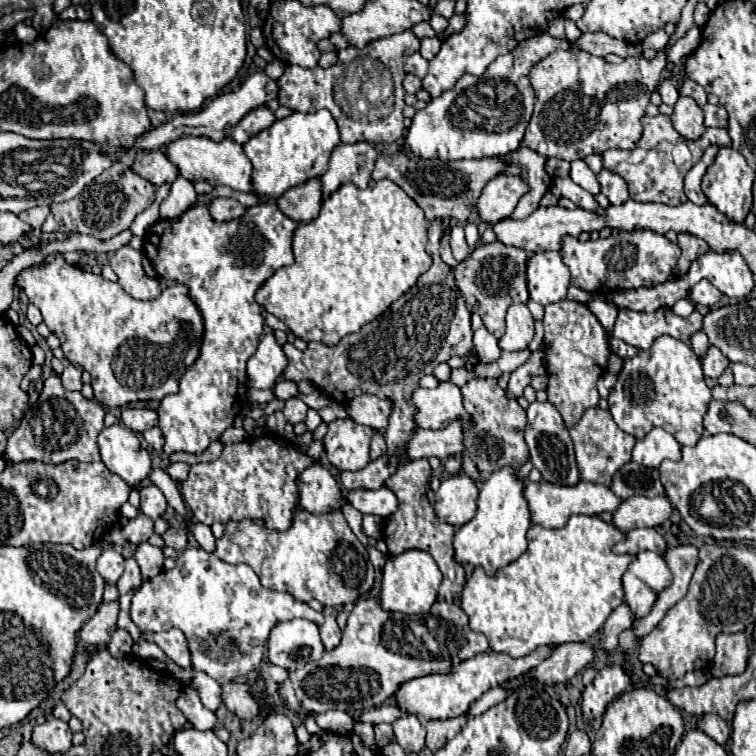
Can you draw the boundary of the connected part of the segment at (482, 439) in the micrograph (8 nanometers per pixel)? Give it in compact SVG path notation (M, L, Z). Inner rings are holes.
M473 377L461 387L463 405L465 405L465 423L463 423L463 445L467 457L477 465L481 473L493 473L505 465L521 467L529 457L525 443L525 409L517 403L515 397L509 397L493 377Z

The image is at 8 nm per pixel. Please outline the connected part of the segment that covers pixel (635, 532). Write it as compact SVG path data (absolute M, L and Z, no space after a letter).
M631 529L625 533L625 539L619 541L613 551L615 553L629 553L629 555L637 555L639 551L657 551L657 553L665 553L667 543L665 537L657 531L657 529Z

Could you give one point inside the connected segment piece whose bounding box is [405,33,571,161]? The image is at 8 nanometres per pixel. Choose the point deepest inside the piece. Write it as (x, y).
(486, 116)

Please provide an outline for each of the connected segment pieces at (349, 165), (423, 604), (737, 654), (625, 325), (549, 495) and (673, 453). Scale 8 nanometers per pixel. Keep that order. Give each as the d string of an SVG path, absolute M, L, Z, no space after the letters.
M351 143L351 145L339 145L329 161L329 169L325 175L321 175L323 185L323 197L329 197L335 189L339 189L339 183L355 183L359 189L365 189L371 171L377 159L377 151L371 143Z
M407 549L399 555L391 555L383 567L383 583L381 583L381 607L385 611L401 611L401 613L427 613L437 599L437 589L441 585L441 569L435 559L421 549Z
M721 633L717 635L717 655L711 665L713 677L739 675L747 667L749 645L745 633Z
M661 308L653 313L637 313L637 311L619 311L611 337L617 337L637 349L649 349L653 341L661 335L671 335L681 341L689 341L689 337L699 331L703 325L703 315L693 311L691 317L681 318L671 309Z
M527 481L525 485L525 497L529 499L529 511L531 511L531 521L539 523L543 527L563 527L569 519L569 515L583 513L583 515L599 515L603 511L617 511L621 505L621 497L617 497L609 487L589 483L589 481L579 481L577 485L553 485L547 481L541 483L531 483Z
M661 427L653 429L643 439L639 439L633 449L633 461L641 463L645 467L657 469L665 459L679 461L681 445L677 443L677 439L671 433L667 433Z

